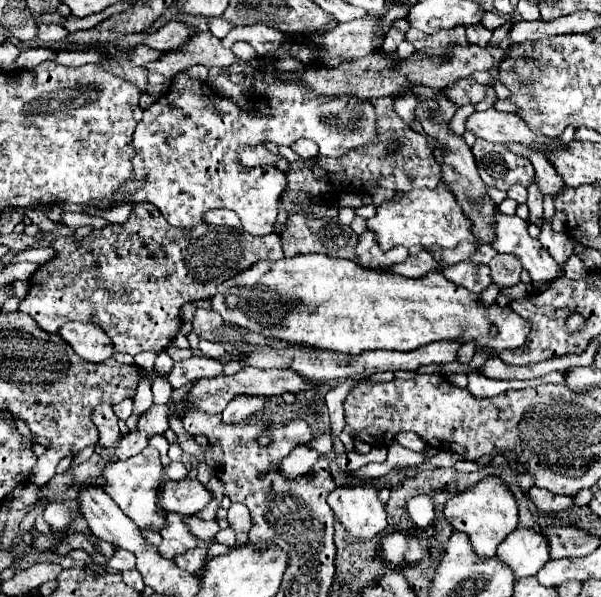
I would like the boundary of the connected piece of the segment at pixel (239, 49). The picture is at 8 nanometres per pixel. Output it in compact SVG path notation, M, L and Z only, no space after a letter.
M238 41L232 46L233 52L236 56L243 61L250 61L258 55L255 49L245 41Z

